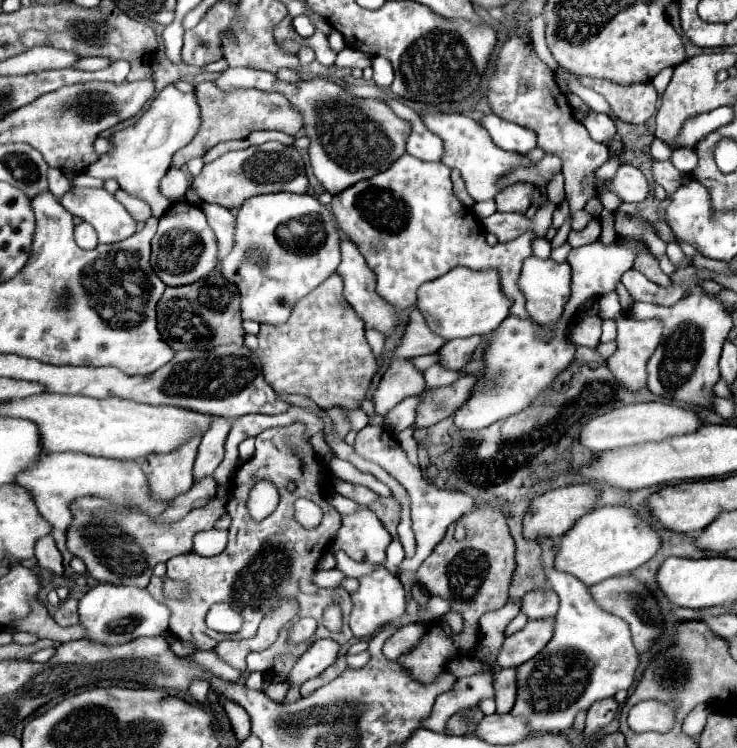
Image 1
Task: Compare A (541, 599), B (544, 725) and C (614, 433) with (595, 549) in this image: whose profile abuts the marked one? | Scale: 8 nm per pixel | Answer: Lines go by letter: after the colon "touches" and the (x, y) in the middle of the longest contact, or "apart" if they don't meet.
A: apart
B: touches (565, 572)
C: apart

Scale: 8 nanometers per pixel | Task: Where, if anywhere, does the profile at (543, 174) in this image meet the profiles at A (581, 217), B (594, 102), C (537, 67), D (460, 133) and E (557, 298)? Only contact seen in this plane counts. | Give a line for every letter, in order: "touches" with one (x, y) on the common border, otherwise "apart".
A: apart
B: apart
C: touches (558, 157)
D: touches (508, 172)
E: apart

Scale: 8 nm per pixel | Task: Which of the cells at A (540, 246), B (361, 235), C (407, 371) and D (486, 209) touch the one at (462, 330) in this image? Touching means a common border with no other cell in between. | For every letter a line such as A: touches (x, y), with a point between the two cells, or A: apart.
A: apart
B: touches (473, 270)
C: apart
D: apart

